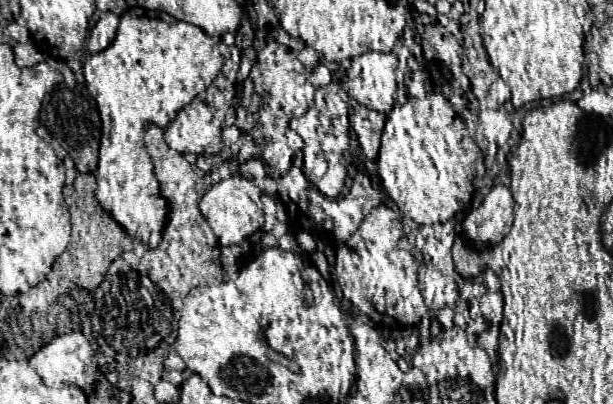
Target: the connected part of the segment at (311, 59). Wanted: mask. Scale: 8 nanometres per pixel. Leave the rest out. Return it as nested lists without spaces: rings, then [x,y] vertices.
[[[304,46],[304,50],[298,52],[298,58],[300,58],[300,62],[304,64],[304,68],[306,68],[308,72],[318,64],[318,56],[316,56],[316,52],[314,52],[312,48],[308,48],[308,46]]]

